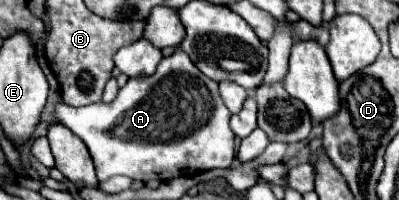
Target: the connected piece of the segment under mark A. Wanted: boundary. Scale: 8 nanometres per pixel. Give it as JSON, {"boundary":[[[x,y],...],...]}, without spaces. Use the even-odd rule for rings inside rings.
{"boundary":[[[176,50],[172,56],[168,58],[162,58],[156,74],[152,76],[146,76],[146,78],[130,78],[128,84],[118,92],[116,100],[110,102],[110,104],[104,104],[104,102],[98,102],[98,104],[90,104],[90,106],[84,106],[84,108],[72,108],[72,106],[66,106],[66,104],[58,104],[56,106],[56,112],[54,112],[54,118],[68,126],[78,138],[82,138],[82,142],[86,144],[90,154],[92,154],[92,160],[94,160],[94,168],[96,168],[96,176],[100,182],[108,180],[110,176],[114,174],[122,174],[122,176],[128,176],[132,180],[140,180],[140,182],[148,182],[148,180],[172,180],[176,176],[192,176],[192,174],[200,174],[200,172],[206,172],[206,170],[214,170],[214,168],[230,168],[234,156],[236,156],[236,150],[234,150],[234,132],[230,130],[230,110],[224,106],[220,94],[218,94],[218,84],[212,82],[210,78],[204,78],[204,74],[200,74],[200,70],[196,70],[196,66],[192,66],[188,54],[184,54],[182,50]]]}

